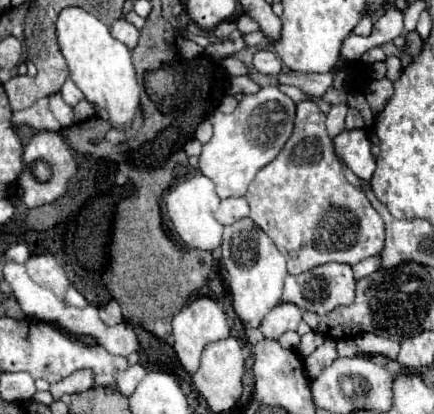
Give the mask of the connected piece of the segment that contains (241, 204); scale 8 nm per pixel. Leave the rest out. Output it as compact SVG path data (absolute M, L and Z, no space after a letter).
M233 197L233 199L223 199L219 209L217 209L217 221L223 225L231 225L243 217L249 215L249 205L243 197Z

